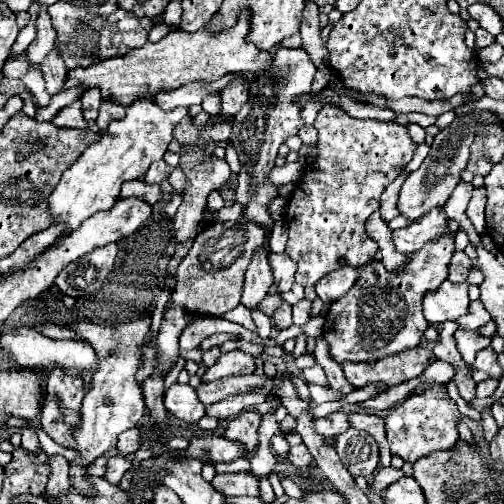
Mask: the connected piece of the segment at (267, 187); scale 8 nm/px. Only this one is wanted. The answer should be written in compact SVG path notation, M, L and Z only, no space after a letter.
M279 48L275 54L273 68L269 68L269 72L263 72L257 78L257 86L249 88L249 100L235 114L235 124L229 138L241 162L241 172L237 176L237 188L235 188L235 202L243 204L243 220L253 220L269 230L273 228L269 204L279 196L277 186L273 186L273 182L269 180L269 172L275 166L279 146L289 136L295 136L301 126L305 126L299 114L303 110L303 102L295 100L311 94L311 82L315 70L317 70L315 64L311 62L309 54L303 48L299 50Z

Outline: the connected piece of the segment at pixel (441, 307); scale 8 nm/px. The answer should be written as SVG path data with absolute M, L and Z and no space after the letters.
M445 280L437 290L427 292L423 300L423 314L429 324L443 324L447 320L457 320L465 312L469 312L469 282L453 284Z

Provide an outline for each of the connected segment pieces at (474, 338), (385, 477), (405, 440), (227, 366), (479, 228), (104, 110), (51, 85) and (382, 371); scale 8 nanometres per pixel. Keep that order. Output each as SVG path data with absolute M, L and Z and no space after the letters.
M457 330L455 332L455 340L457 340L457 348L463 356L463 360L471 366L475 360L475 354L481 348L487 348L491 344L491 336L483 336L479 332L467 332L467 330Z
M387 466L387 468L381 468L377 474L375 474L375 478L373 478L373 484L371 484L371 490L375 492L375 494L379 494L379 496L383 496L383 492L385 492L385 488L389 486L389 484L393 484L393 482L397 482L399 478L403 478L405 474L403 474L403 470L397 470L397 468L393 468L393 466Z
M425 390L423 394L413 394L385 414L385 430L391 446L391 454L401 456L405 462L417 462L421 456L427 456L435 450L453 448L459 442L459 424L461 416L455 408L455 402L441 390Z
M231 350L223 354L215 366L207 368L207 372L203 374L203 382L213 382L231 374L253 374L255 368L257 364L251 354L245 354L243 350Z
M481 186L481 188L475 188L467 208L467 214L472 221L476 232L479 234L483 234L487 230L485 217L486 200L485 188L483 188L483 186Z
M111 100L101 102L99 116L97 116L99 134L105 134L105 128L109 126L109 122L113 122L113 120L121 120L121 118L125 118L125 106L115 104L115 102L111 102Z
M57 44L53 46L53 52L49 52L49 56L45 56L45 64L41 64L41 72L47 82L47 92L51 96L59 94L67 80L67 68L65 68L65 62L61 60Z
M417 346L417 348L411 348L409 352L399 352L397 356L385 356L375 362L345 364L343 372L345 372L345 378L355 388L363 388L367 384L377 384L377 382L385 382L391 388L421 376L423 370L435 360L437 358L429 348Z

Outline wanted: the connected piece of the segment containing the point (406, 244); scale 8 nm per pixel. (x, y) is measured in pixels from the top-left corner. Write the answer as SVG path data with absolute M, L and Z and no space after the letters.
M435 208L433 212L425 214L423 218L415 220L413 224L399 228L393 232L393 244L397 252L417 252L433 238L439 238L443 234L451 234L447 230L447 216L441 208Z

